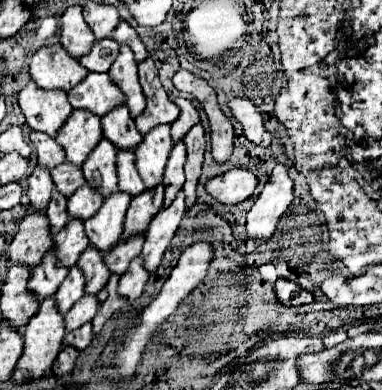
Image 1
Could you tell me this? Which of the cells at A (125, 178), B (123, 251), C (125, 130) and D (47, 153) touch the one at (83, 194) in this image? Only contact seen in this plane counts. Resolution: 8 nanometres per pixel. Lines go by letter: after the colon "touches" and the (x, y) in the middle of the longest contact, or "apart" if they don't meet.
A: apart
B: apart
C: apart
D: apart

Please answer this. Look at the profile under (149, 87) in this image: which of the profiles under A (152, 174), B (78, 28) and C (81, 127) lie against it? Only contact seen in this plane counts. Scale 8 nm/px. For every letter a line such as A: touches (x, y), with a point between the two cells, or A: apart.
A: touches (155, 126)
B: apart
C: apart

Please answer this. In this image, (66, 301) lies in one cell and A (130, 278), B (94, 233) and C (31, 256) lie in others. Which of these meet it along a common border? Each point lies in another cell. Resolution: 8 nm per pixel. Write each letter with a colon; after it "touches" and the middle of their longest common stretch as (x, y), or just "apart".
A: apart
B: apart
C: apart

